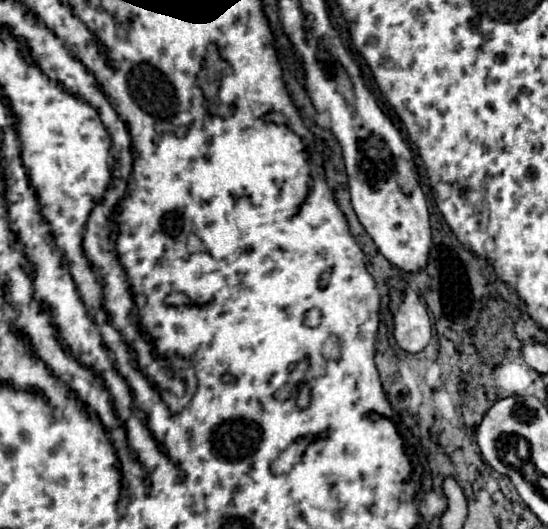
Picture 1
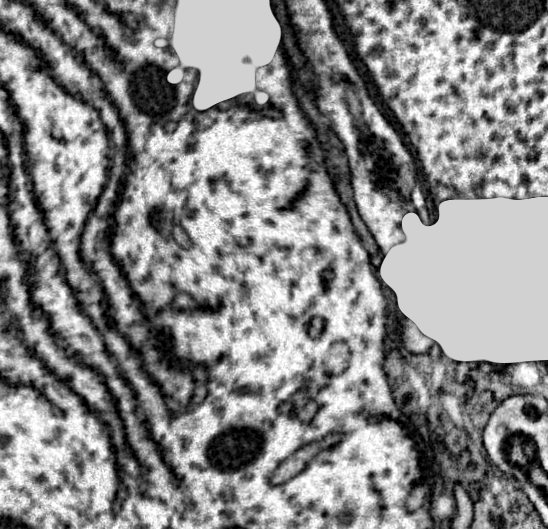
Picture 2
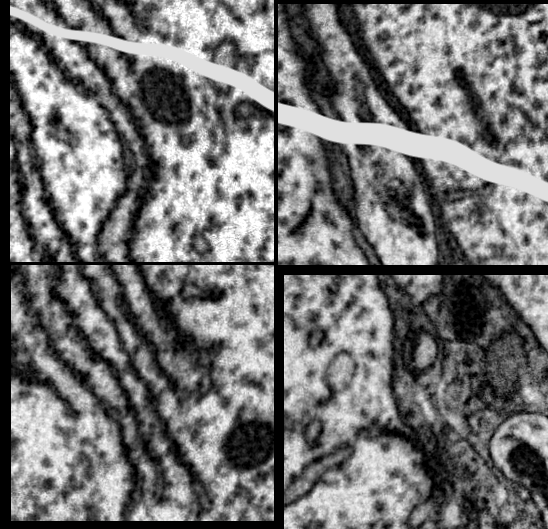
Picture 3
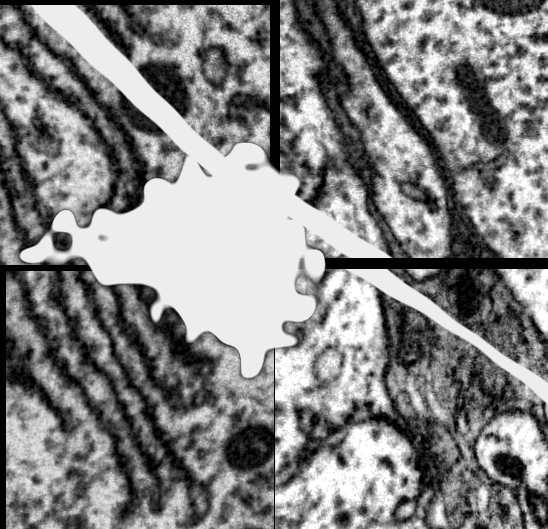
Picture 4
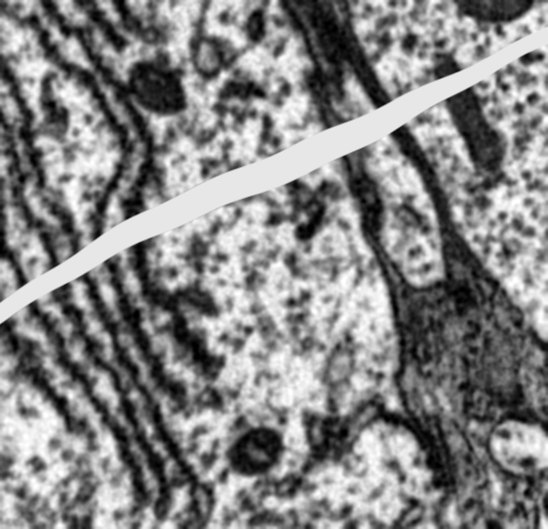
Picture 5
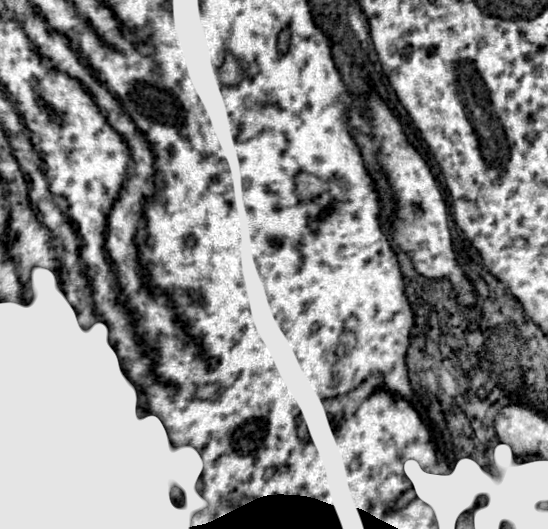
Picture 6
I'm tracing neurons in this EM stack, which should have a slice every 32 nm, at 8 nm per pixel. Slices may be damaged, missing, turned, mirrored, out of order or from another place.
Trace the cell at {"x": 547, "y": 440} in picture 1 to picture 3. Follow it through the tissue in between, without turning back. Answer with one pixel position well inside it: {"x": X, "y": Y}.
{"x": 529, "y": 447}

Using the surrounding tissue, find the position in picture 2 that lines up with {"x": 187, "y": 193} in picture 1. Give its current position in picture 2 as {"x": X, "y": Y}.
{"x": 167, "y": 183}

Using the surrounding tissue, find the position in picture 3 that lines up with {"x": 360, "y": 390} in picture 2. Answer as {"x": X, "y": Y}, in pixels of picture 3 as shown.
{"x": 362, "y": 405}

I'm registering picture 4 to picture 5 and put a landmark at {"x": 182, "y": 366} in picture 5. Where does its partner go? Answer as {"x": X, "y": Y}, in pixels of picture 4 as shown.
{"x": 179, "y": 366}

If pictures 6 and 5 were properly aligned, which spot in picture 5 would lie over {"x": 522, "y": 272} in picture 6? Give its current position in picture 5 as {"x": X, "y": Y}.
{"x": 518, "y": 280}

